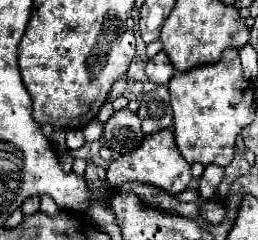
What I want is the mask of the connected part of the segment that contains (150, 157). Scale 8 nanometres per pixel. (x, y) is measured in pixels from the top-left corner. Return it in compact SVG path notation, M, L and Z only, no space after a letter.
M160 130L160 132L146 136L136 150L112 160L110 168L108 168L108 182L114 188L118 188L124 182L144 182L144 184L152 184L168 194L180 194L182 190L188 188L190 180L192 180L190 164L180 156L172 130Z

